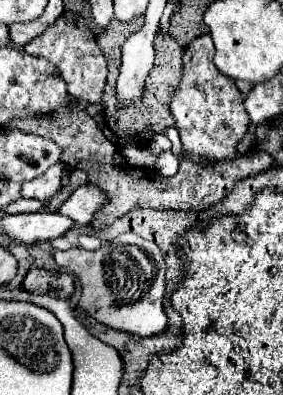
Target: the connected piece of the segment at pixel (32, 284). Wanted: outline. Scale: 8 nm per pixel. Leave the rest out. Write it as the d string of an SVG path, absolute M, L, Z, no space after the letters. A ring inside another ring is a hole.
M31 269L23 279L23 289L31 293L43 293L67 299L73 293L73 277L69 273L59 273L59 271Z

